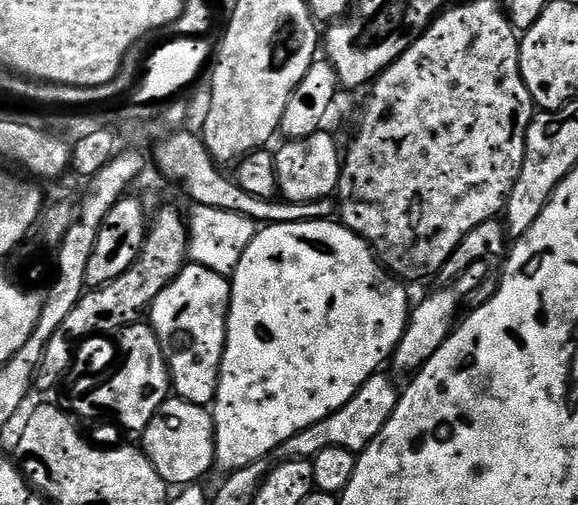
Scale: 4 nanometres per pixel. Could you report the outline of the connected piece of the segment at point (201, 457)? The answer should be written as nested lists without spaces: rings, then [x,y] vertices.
[[[170,396],[157,409],[155,416],[151,416],[151,424],[147,424],[139,442],[142,442],[140,445],[164,482],[173,488],[184,488],[200,483],[200,478],[209,469],[214,469],[217,461],[216,435],[212,413],[206,407]]]

